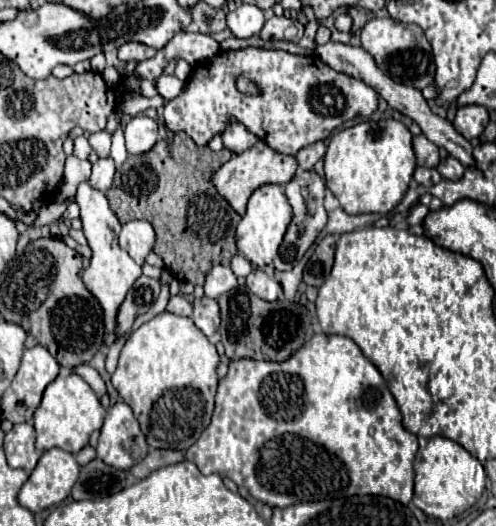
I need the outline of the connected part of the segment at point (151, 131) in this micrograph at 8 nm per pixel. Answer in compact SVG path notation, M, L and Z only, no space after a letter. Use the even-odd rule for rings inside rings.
M146 115L130 117L124 127L124 137L126 137L128 153L142 155L154 147L158 139L158 123Z

